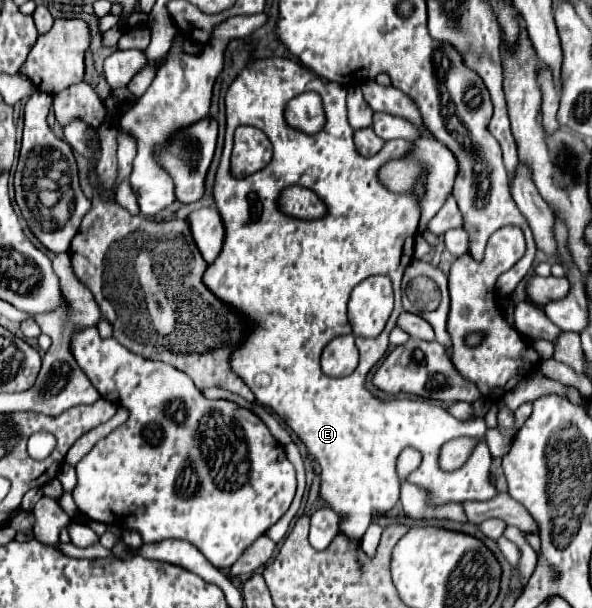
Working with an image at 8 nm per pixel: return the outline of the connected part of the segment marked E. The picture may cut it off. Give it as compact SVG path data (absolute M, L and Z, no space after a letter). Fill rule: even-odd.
M273 57L273 59L257 59L249 61L235 81L229 85L225 95L225 107L227 107L227 135L225 135L225 149L223 157L217 169L217 181L215 181L215 203L223 217L225 231L227 231L227 243L223 245L223 251L215 263L211 263L203 275L203 283L221 297L225 303L239 309L251 325L251 333L241 349L235 351L231 357L233 371L249 385L249 389L255 393L257 401L263 405L269 405L305 443L307 453L311 453L317 463L321 465L321 489L319 495L331 507L335 513L343 515L345 521L339 523L341 531L347 537L361 539L365 529L371 523L373 515L383 515L391 511L399 499L399 477L395 471L395 461L399 453L405 447L415 447L423 453L423 463L417 471L409 475L409 483L419 485L431 493L431 501L435 505L447 503L447 501L487 501L493 499L499 491L491 483L491 453L487 445L481 441L473 455L467 459L467 463L453 471L445 473L437 465L439 447L455 437L479 437L483 439L483 431L487 431L483 417L469 417L465 421L459 421L451 417L441 405L431 403L429 399L391 399L383 401L375 397L367 387L365 379L369 369L385 355L389 347L389 331L395 327L395 321L401 307L401 277L405 267L411 263L411 241L413 235L417 235L417 221L419 221L419 209L415 199L409 195L395 195L381 187L377 181L377 171L383 163L389 159L401 157L409 149L409 141L395 139L387 141L375 157L363 157L357 153L353 145L353 129L347 121L347 107L345 107L345 95L347 89L339 83L323 83L321 77L317 77L307 67L299 65L293 59L285 57ZM315 91L321 95L323 111L325 111L325 125L319 133L307 135L285 121L285 107L291 101L291 97L297 97L301 93ZM237 125L253 125L267 133L275 147L275 157L267 167L257 171L253 175L247 175L243 179L237 179L231 175L231 151L233 151L233 133ZM291 185L301 185L311 191L315 191L321 201L325 201L329 213L323 219L305 221L297 217L287 217L279 209L279 195L283 189ZM255 191L257 203L251 205L247 201L247 195ZM369 275L389 275L395 289L395 311L391 315L391 329L383 329L379 337L357 337L357 349L359 349L359 367L349 377L325 377L319 367L319 357L323 347L339 335L353 333L349 321L347 321L347 301L351 289L361 283Z

